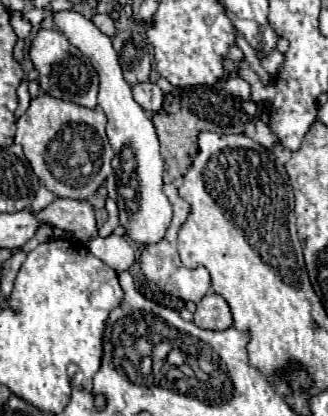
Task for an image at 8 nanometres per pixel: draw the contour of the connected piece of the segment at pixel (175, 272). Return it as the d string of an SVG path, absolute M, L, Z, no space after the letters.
M165 184L163 186L163 192L165 196L169 198L171 206L173 206L173 220L171 220L171 226L165 234L165 238L157 244L145 244L143 246L143 254L139 258L139 264L141 264L141 272L145 274L145 278L153 284L157 284L157 288L165 294L171 294L175 298L181 298L185 302L199 302L209 290L211 290L211 276L207 272L207 268L199 266L199 268L185 268L179 260L179 254L177 254L177 232L179 228L183 226L183 222L187 220L189 212L191 212L191 206L177 194L177 188L173 184Z

